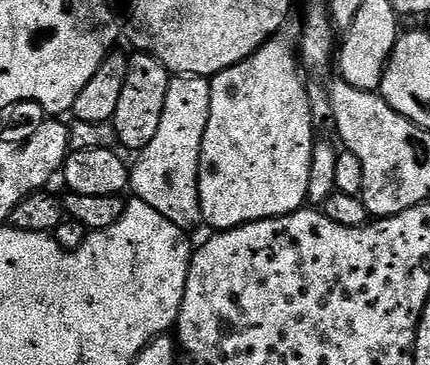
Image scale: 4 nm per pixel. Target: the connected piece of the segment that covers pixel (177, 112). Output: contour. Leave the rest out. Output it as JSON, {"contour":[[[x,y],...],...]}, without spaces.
{"contour":[[[175,76],[164,98],[164,115],[160,127],[148,147],[137,154],[138,162],[130,169],[129,188],[134,189],[137,200],[160,211],[164,219],[176,223],[184,231],[203,224],[200,195],[198,194],[198,168],[204,127],[208,127],[208,111],[212,103],[210,83],[204,77]]]}

